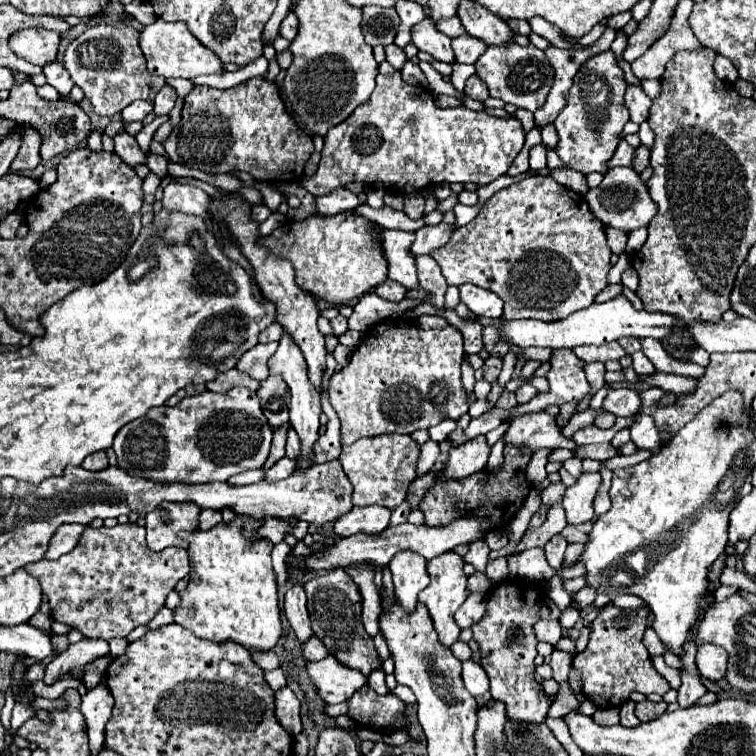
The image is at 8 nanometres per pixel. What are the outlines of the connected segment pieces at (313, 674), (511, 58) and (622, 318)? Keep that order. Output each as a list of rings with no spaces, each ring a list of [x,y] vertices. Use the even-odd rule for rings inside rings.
[[[328,655],[316,663],[308,663],[306,667],[312,683],[318,687],[318,693],[328,705],[350,699],[350,695],[366,685],[366,675],[362,675],[358,669],[338,663],[334,655]]]
[[[516,43],[510,45],[492,45],[476,63],[478,77],[488,85],[490,97],[502,99],[504,103],[512,103],[526,111],[536,111],[546,101],[550,87],[554,83],[554,69],[546,59],[544,51],[534,45],[520,47]]]
[[[620,293],[612,297],[606,303],[594,303],[582,311],[576,311],[574,315],[568,315],[568,319],[544,323],[536,319],[518,319],[518,321],[504,321],[500,327],[500,333],[518,347],[550,347],[550,349],[572,349],[576,345],[604,345],[610,341],[616,341],[620,337],[632,335],[632,337],[652,337],[652,339],[664,339],[672,331],[680,331],[674,327],[676,319],[672,315],[664,313],[648,313],[648,311],[636,311],[632,303]]]

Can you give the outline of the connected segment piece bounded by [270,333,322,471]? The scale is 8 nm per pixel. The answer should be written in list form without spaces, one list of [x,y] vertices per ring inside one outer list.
[[[284,333],[284,337],[280,339],[280,345],[278,345],[278,351],[274,353],[274,357],[270,359],[270,373],[272,375],[282,375],[288,389],[290,389],[290,395],[292,395],[292,403],[290,403],[290,423],[294,427],[294,431],[300,435],[302,439],[302,455],[300,455],[300,467],[296,471],[304,471],[310,467],[310,457],[312,457],[312,445],[318,441],[318,415],[322,413],[320,409],[320,395],[318,395],[318,389],[310,383],[308,379],[308,371],[306,371],[306,361],[302,359],[302,353],[300,349],[296,347],[296,343],[292,341],[290,335]]]

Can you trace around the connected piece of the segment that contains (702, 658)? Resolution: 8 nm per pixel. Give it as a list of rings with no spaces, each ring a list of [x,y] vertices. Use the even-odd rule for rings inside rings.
[[[704,643],[698,647],[696,653],[696,667],[700,671],[702,677],[712,679],[712,681],[720,681],[726,675],[726,663],[728,663],[728,655],[722,647]]]

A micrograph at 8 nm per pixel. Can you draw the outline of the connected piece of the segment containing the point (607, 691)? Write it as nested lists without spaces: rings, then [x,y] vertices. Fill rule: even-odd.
[[[612,603],[600,609],[598,617],[590,625],[590,639],[582,653],[572,659],[572,665],[580,669],[584,679],[584,695],[596,703],[596,707],[620,707],[628,701],[632,691],[650,695],[664,695],[670,685],[652,667],[650,655],[642,645],[644,629],[648,627],[648,607],[620,609]]]

